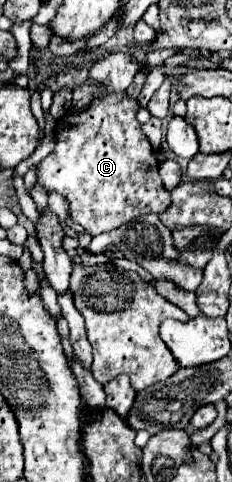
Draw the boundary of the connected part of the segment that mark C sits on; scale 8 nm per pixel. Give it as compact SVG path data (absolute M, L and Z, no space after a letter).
M97 86L95 98L85 110L69 112L57 122L55 128L55 150L37 164L37 184L47 192L57 192L69 202L69 218L81 224L91 236L111 232L131 220L155 212L161 214L167 210L171 196L165 190L159 176L159 160L153 154L149 140L145 138L139 122L137 110L141 108L137 98L131 98L127 92L105 94L105 86Z

